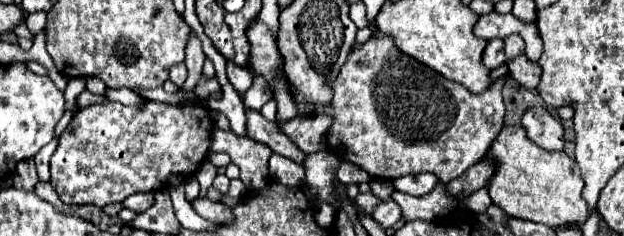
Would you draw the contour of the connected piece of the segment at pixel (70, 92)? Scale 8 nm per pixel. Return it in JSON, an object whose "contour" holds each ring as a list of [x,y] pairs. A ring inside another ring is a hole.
{"contour":[[[69,79],[67,81],[67,87],[65,87],[65,101],[67,101],[67,105],[65,105],[65,109],[73,107],[77,95],[81,91],[85,91],[85,79]]]}

